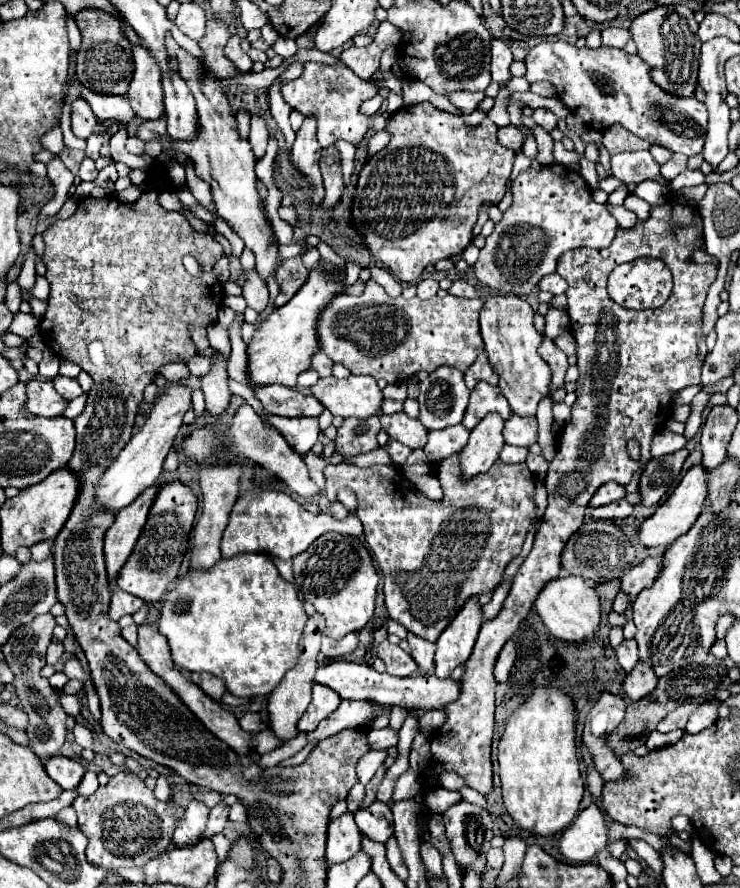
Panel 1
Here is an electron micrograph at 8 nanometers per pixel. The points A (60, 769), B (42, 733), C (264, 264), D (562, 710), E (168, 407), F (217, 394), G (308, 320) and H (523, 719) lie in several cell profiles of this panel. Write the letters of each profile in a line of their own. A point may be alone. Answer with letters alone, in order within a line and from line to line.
A
B
C
D H
E
F
G

